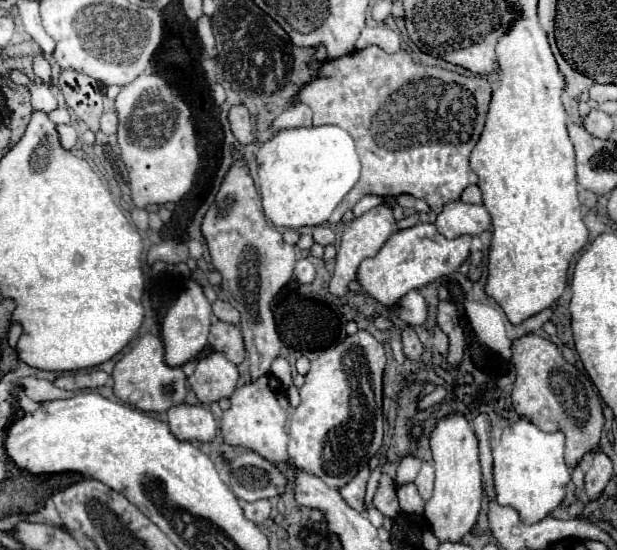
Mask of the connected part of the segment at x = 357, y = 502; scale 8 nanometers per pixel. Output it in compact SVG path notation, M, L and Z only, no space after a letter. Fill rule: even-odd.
M363 467L345 487L339 489L339 493L347 501L347 505L351 505L359 513L365 511L365 485L367 485L367 479L369 479L369 469Z

